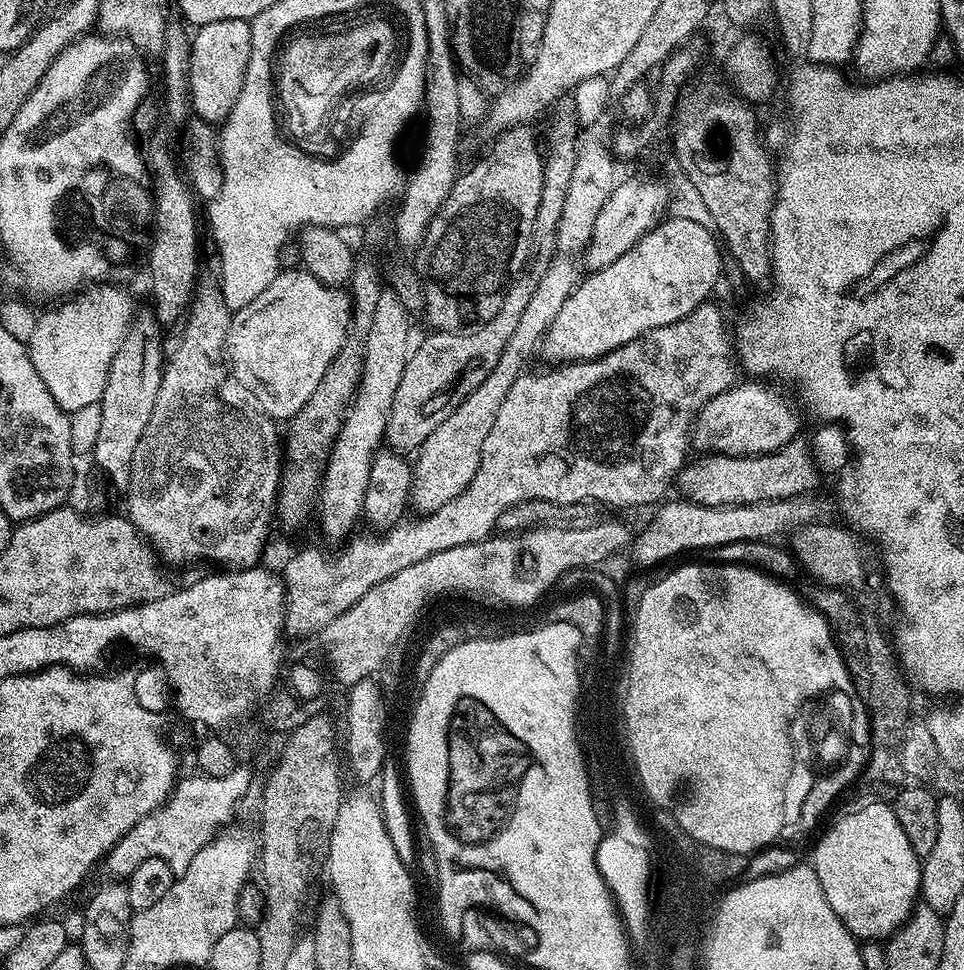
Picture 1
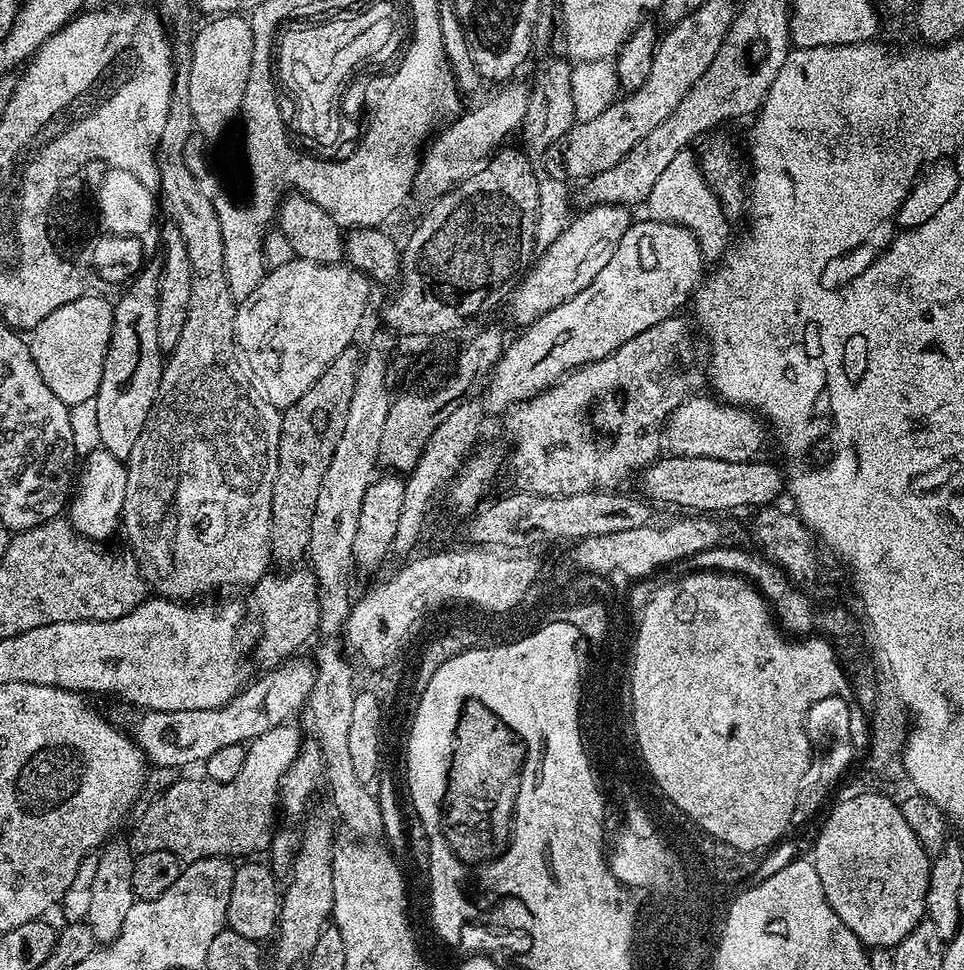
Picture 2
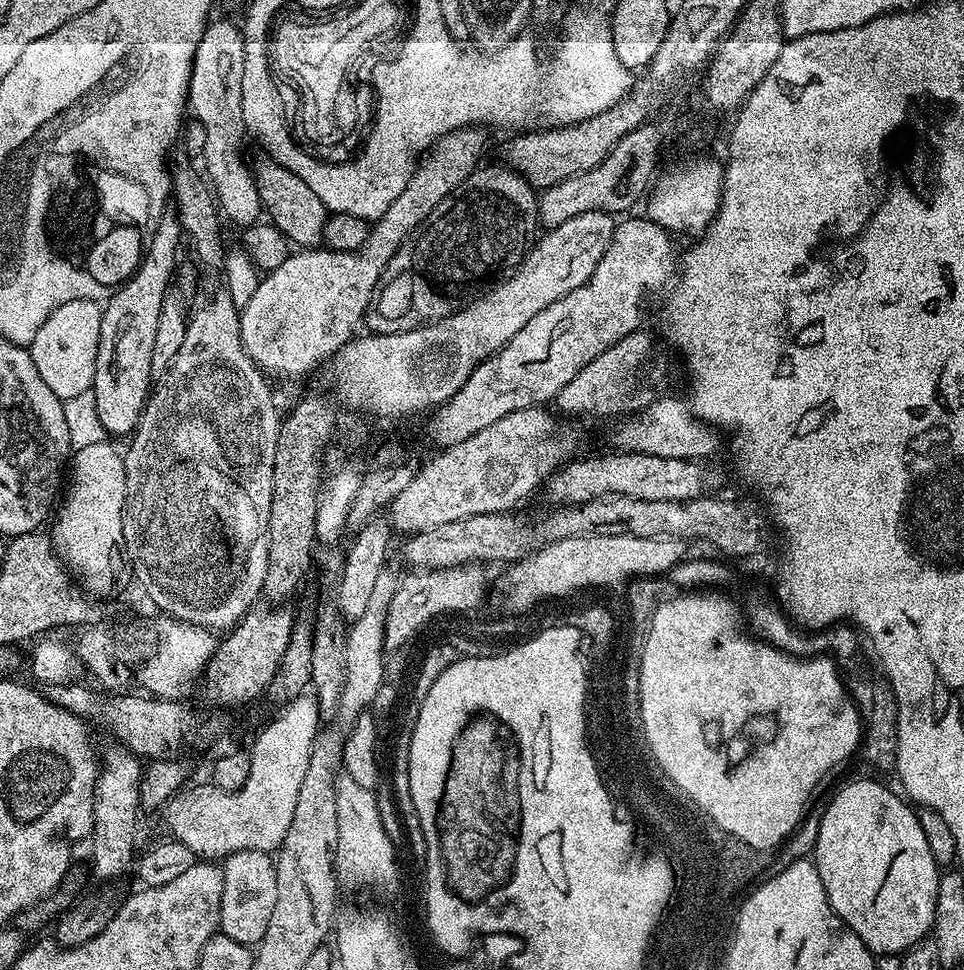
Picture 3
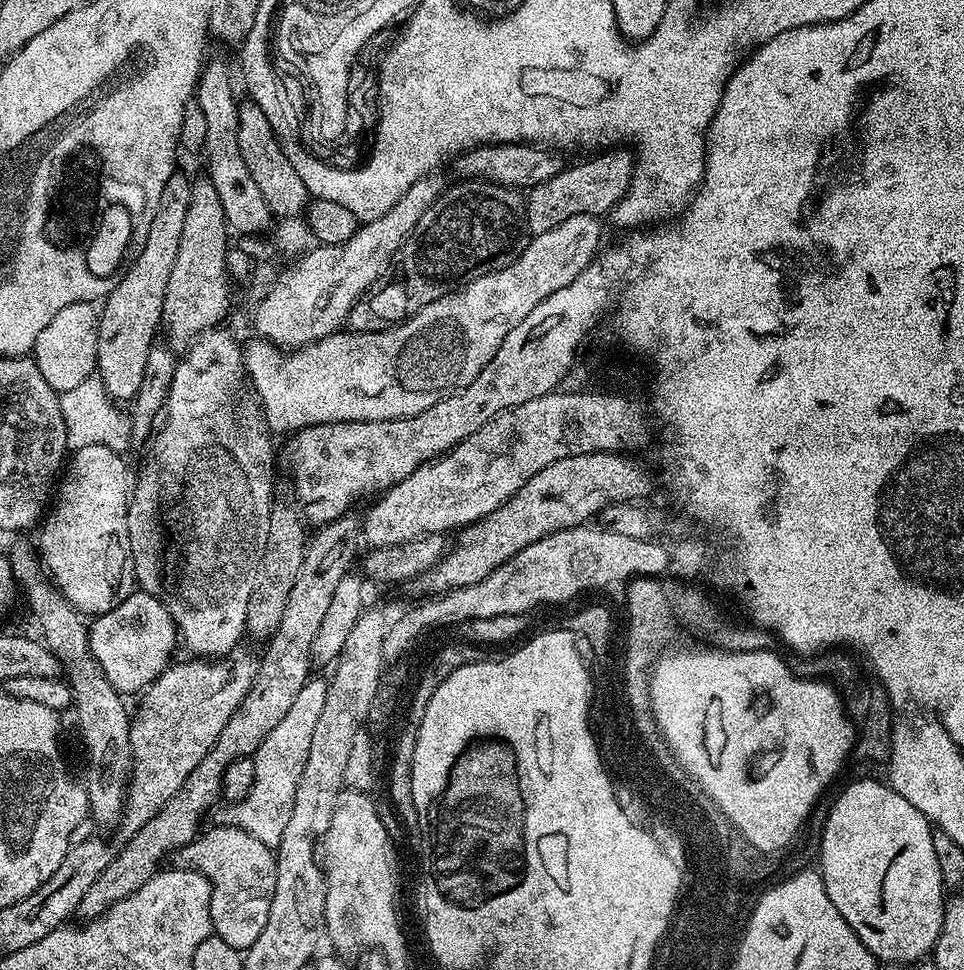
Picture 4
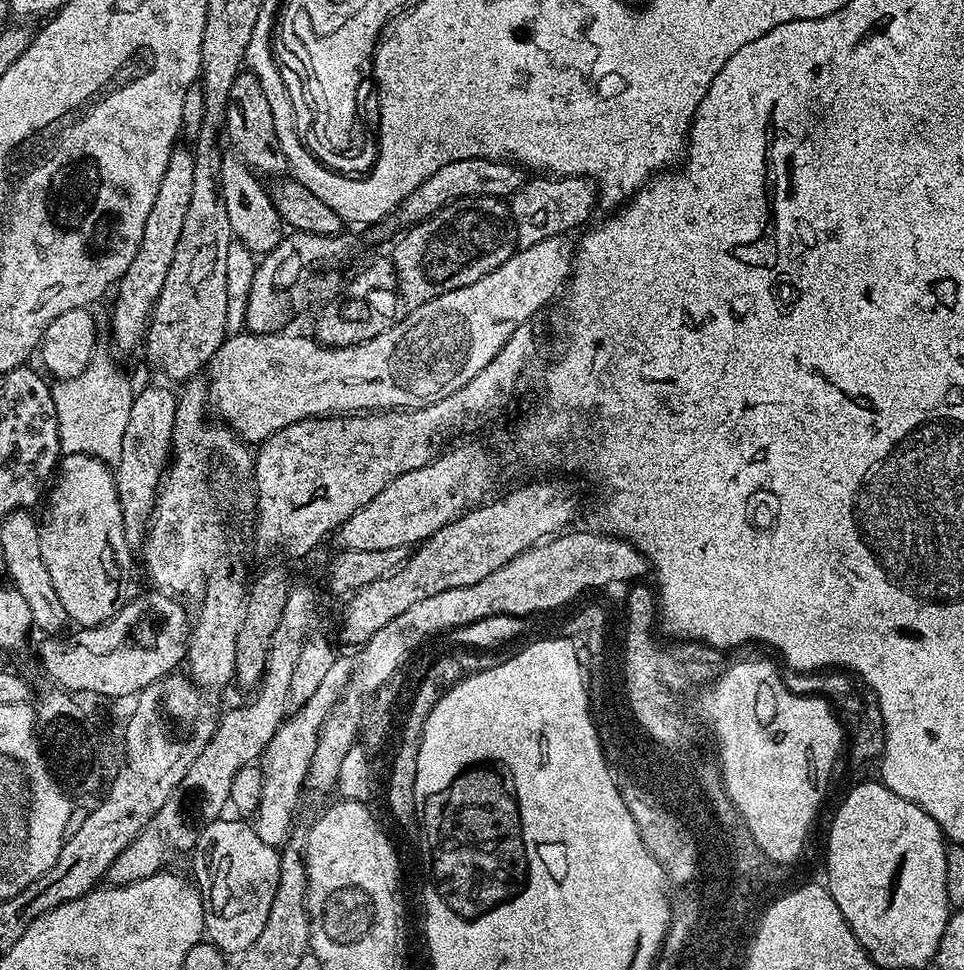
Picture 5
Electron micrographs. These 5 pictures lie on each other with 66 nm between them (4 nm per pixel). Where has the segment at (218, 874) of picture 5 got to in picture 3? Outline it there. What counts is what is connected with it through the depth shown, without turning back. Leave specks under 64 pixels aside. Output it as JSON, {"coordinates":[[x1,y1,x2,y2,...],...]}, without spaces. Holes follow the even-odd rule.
{"coordinates":[[262,851,234,852,222,864,223,892,219,929,227,937,249,946,259,945,276,904,277,872,273,857]]}

